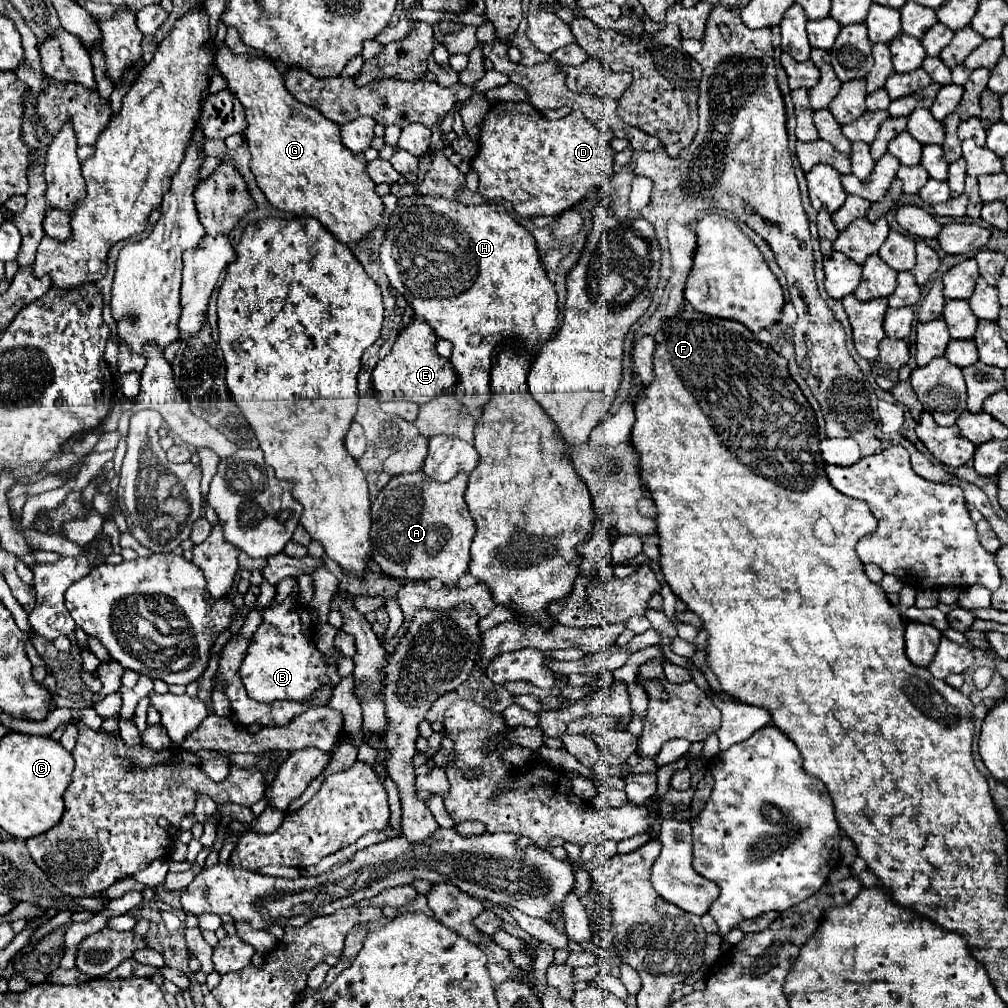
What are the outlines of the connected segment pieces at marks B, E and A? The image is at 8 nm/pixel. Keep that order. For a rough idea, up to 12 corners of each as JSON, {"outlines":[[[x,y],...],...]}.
{"outlines":[[[270,603],[240,667],[248,697],[302,701],[338,671]],[[426,321],[372,371],[380,401],[428,403],[454,387]],[[420,471],[378,493],[370,557],[384,575],[456,587],[474,523],[466,473]]]}

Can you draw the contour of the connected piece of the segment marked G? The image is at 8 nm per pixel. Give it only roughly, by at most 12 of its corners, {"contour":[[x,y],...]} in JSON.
{"contour":[[216,49],[246,109],[252,173],[348,247],[384,203],[340,125],[274,63]]}

